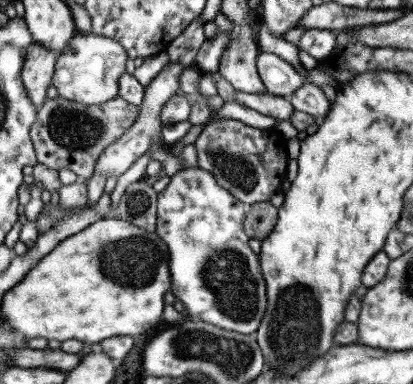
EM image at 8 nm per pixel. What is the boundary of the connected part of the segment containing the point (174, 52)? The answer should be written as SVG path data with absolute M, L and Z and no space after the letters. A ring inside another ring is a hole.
M196 17L167 45L165 52L169 63L175 62L183 67L194 65L197 50L205 40L204 23L205 20Z

